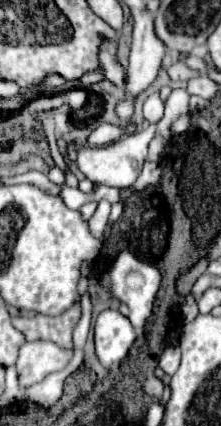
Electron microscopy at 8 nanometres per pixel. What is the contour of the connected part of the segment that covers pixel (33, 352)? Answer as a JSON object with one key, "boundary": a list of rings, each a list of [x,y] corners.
{"boundary":[[[29,342],[23,344],[17,358],[17,372],[21,388],[41,382],[47,374],[63,370],[73,356],[73,350],[65,350],[53,342]]]}

